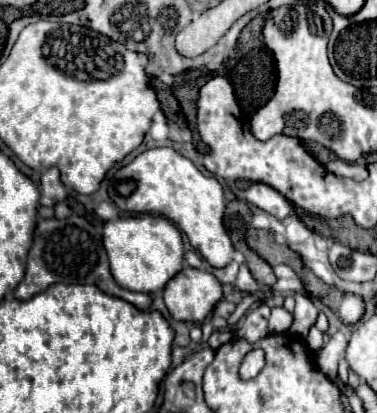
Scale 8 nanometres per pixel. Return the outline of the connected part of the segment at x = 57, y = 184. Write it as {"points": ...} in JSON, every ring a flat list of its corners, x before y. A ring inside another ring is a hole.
{"points":[[49,168,41,174,41,204,43,206,55,206,57,202,63,202,67,198,67,188,63,186,63,182,59,180,59,170,57,168]]}

